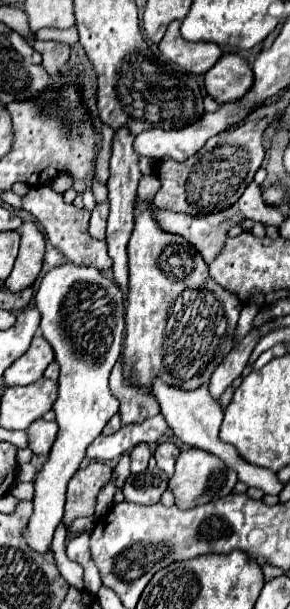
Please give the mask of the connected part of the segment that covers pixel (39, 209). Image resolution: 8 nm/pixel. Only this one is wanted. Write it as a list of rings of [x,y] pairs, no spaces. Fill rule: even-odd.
[[[31,188],[29,194],[23,198],[23,210],[31,212],[35,220],[45,230],[45,236],[49,236],[49,242],[59,248],[67,260],[71,260],[77,266],[93,266],[101,272],[109,272],[111,264],[107,256],[107,242],[95,240],[89,236],[89,212],[79,210],[73,204],[65,204],[63,196],[57,194],[51,188]]]

